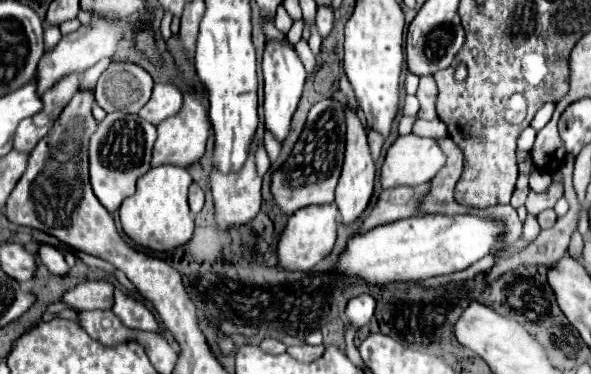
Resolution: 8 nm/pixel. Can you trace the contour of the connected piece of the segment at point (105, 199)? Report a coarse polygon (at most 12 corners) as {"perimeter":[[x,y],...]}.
{"perimeter":[[108,113],[90,139],[90,183],[114,213],[150,169],[156,127]]}

